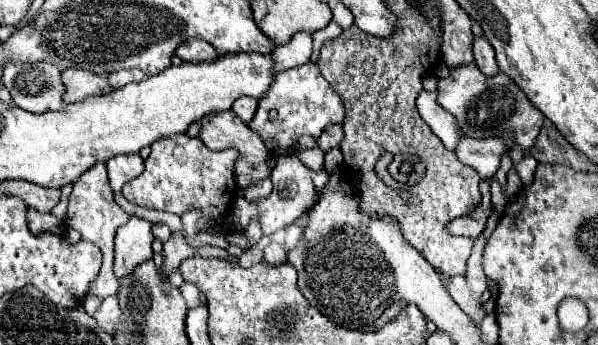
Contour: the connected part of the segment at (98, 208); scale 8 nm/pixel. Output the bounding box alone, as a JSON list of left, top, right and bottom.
[64,164,118,298]

